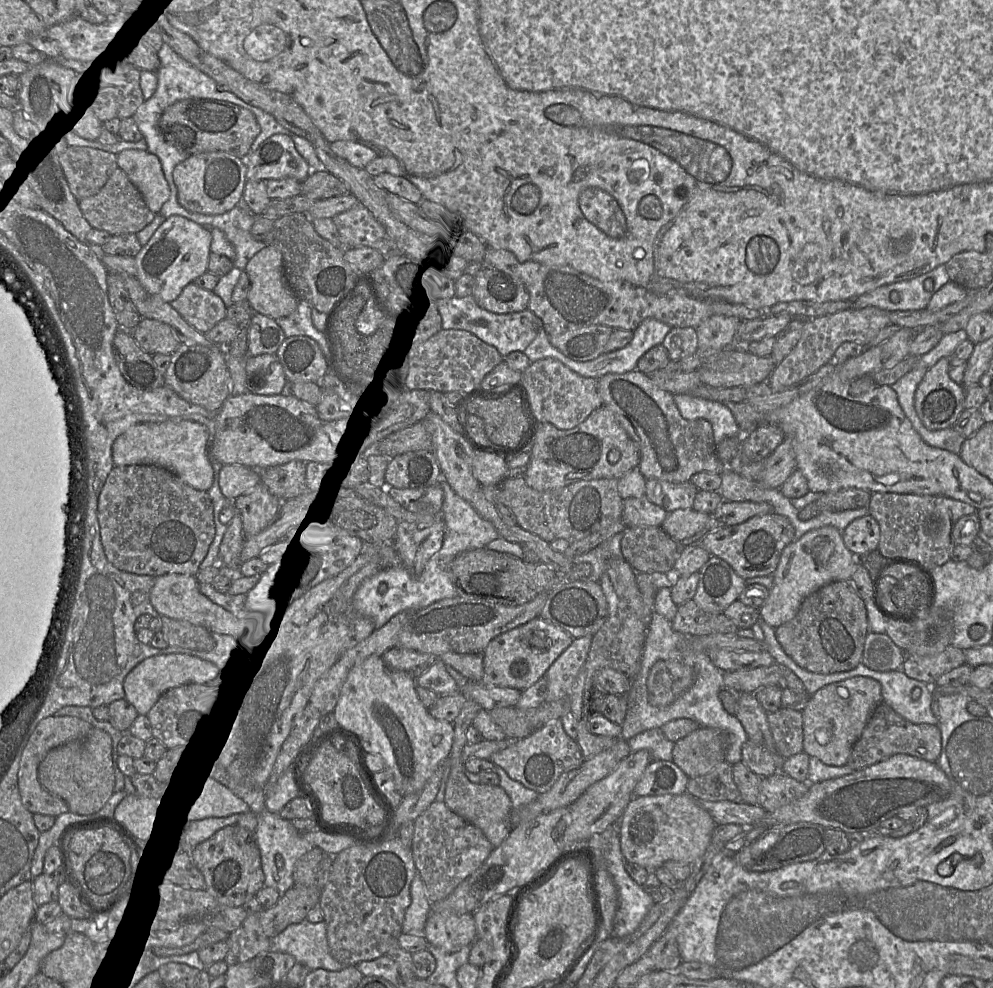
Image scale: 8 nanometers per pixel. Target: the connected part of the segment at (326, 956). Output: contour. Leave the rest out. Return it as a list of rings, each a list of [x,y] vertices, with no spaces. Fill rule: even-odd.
[[[304,919],[300,923],[289,925],[270,939],[269,951],[290,954],[310,971],[341,971],[345,968],[330,954],[324,921],[311,923]]]

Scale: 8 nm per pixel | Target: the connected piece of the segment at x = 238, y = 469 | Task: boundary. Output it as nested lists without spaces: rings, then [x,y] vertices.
[[[241,464],[223,465],[219,472],[218,483],[224,497],[234,501],[261,483],[260,472]]]

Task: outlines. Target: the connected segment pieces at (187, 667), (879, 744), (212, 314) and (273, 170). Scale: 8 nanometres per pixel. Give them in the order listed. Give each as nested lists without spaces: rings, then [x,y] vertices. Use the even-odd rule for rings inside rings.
[[[169,654],[151,657],[137,665],[125,678],[123,688],[125,700],[133,705],[138,715],[147,716],[159,698],[168,690],[192,685],[203,687],[212,679],[212,671],[203,659],[185,654]]]
[[[881,702],[854,744],[846,765],[856,771],[886,760],[895,754],[906,754],[936,763],[941,749],[942,739],[938,725],[911,723],[885,702]]]
[[[193,282],[187,284],[170,304],[188,324],[203,334],[226,318],[227,307],[222,299],[212,290],[200,288]]]
[[[274,134],[267,138],[246,159],[247,180],[293,178],[303,182],[313,173],[308,162],[298,153],[288,134]]]

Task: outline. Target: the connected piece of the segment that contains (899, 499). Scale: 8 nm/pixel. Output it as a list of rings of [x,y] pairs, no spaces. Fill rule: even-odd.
[[[874,492],[868,511],[880,526],[877,549],[884,557],[912,558],[933,569],[951,559],[956,546],[953,529],[957,521],[963,516],[976,514],[977,509],[947,496]]]

